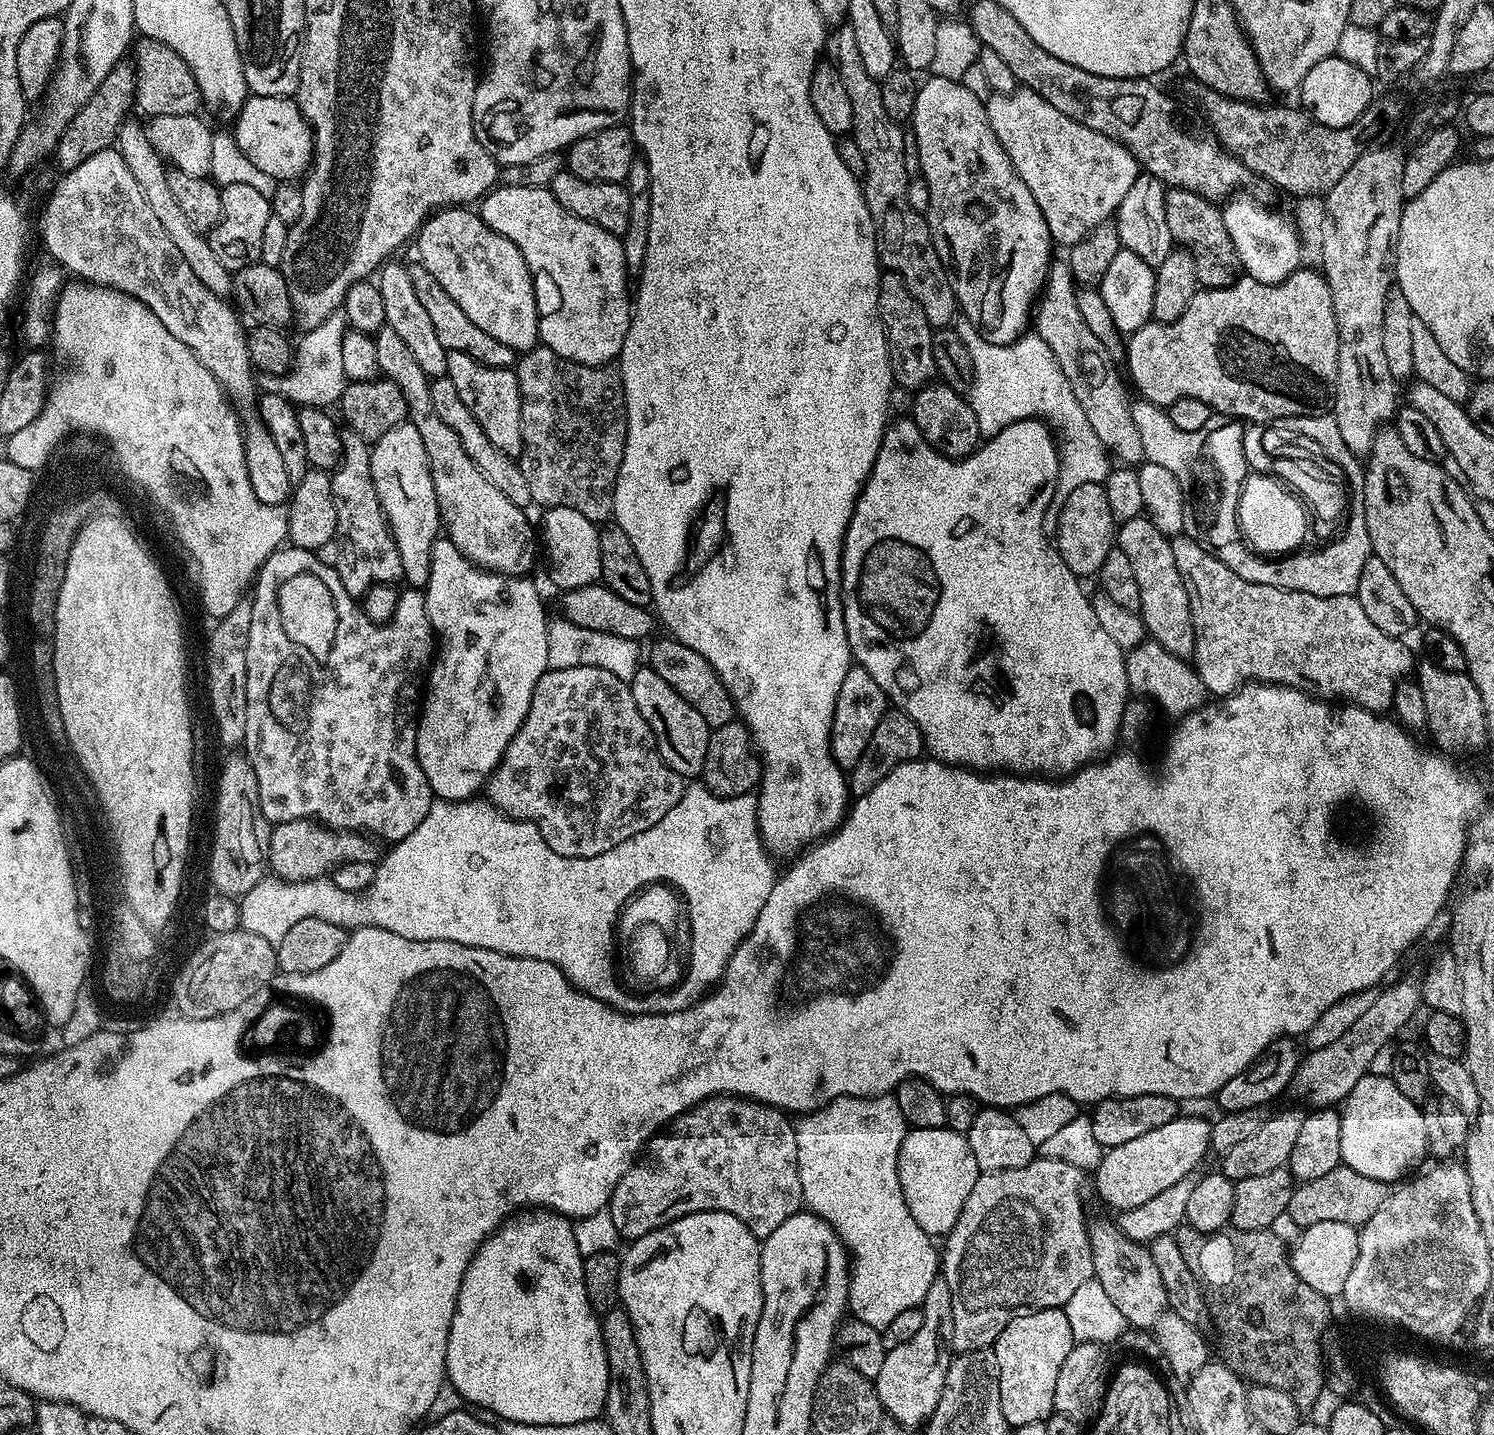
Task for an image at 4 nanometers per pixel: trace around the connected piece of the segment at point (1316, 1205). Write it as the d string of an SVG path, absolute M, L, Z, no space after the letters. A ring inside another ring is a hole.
M1341 1166L1330 1170L1330 1174L1322 1174L1322 1178L1297 1183L1292 1189L1287 1212L1301 1230L1314 1226L1314 1222L1346 1222L1363 1226L1370 1218L1374 1218L1378 1206L1386 1202L1389 1191L1385 1181L1366 1178L1366 1174L1358 1174L1358 1170Z

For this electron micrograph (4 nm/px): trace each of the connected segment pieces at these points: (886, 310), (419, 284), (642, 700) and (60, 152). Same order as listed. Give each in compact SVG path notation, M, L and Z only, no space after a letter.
M881 271L880 285L878 286L878 314L880 321L884 323L884 333L888 339L888 360L892 363L893 381L901 388L919 390L926 384L933 383L937 375L934 362L934 342L932 341L933 326L926 322L926 314L918 302L914 302L914 294L906 286L900 272Z
M409 263L407 269L410 274L410 283L414 286L414 294L418 294L418 302L422 302L422 307L425 308L430 323L434 326L434 334L438 334L438 342L442 342L442 346L448 353L470 354L470 358L474 358L474 362L482 362L482 366L512 368L515 365L518 359L517 352L510 346L498 342L498 338L486 334L486 330L478 330L478 326L474 326L470 318L466 318L458 302L454 302L454 298L450 298L450 294L446 294L446 290L438 286L438 278L434 278L434 274L430 274L430 270L426 270L424 264Z
M641 666L630 681L630 687L638 706L638 714L646 718L666 766L685 778L699 777L706 762L710 731L706 718L702 718L702 714L698 714L698 710L694 710L694 706L690 706L690 702L686 702L678 690L674 690L674 686L668 685L660 675L654 674L652 668Z
M128 62L116 64L114 70L110 70L110 74L102 78L98 90L94 90L86 106L82 106L82 110L78 110L78 114L74 114L72 121L64 127L64 133L56 143L54 153L54 161L56 160L57 166L60 167L59 171L65 173L74 170L82 166L82 162L86 162L86 158L90 158L95 152L113 147L121 126L129 119L128 111L133 111L135 102L135 67Z

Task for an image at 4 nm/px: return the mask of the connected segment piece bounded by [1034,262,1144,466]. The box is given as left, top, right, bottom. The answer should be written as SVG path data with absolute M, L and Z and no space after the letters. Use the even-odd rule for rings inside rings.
M1066 262L1053 263L1048 269L1048 278L1034 305L1035 335L1040 336L1042 342L1046 342L1050 346L1050 350L1054 350L1054 358L1058 358L1058 366L1062 366L1062 374L1066 374L1066 382L1070 382L1070 390L1074 390L1074 398L1078 398L1078 406L1082 406L1082 414L1086 414L1086 422L1090 422L1091 429L1097 434L1105 451L1116 460L1120 459L1117 461L1123 462L1125 465L1139 465L1144 460L1144 451L1142 450L1142 438L1138 435L1138 426L1134 426L1133 401L1128 400L1129 385L1126 383L1121 369L1120 372L1116 369L1117 361L1106 350L1106 346L1102 346L1102 342L1098 342L1098 338L1094 338L1090 326L1086 326L1082 313L1078 311L1077 291L1078 285L1075 278L1072 277L1070 266Z

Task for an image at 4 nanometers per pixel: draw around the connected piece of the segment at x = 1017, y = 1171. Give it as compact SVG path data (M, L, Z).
M1037 1158L1031 1160L1026 1166L1018 1166L1014 1170L998 1170L997 1172L981 1172L978 1182L974 1182L974 1190L970 1190L970 1198L966 1198L966 1206L962 1206L962 1214L958 1214L958 1222L952 1227L951 1232L948 1233L946 1239L942 1244L942 1276L943 1279L951 1282L952 1290L952 1305L954 1306L954 1326L952 1327L952 1339L950 1341L950 1348L953 1353L959 1354L962 1352L973 1352L979 1348L992 1348L995 1345L998 1334L1002 1334L1002 1330L1006 1330L1006 1326L1012 1321L1015 1316L1021 1315L1025 1312L1037 1312L1038 1310L1046 1310L1047 1308L1063 1308L1067 1300L1074 1295L1074 1290L1087 1280L1093 1279L1092 1274L1092 1238L1088 1234L1089 1221L1084 1220L1084 1204L1080 1201L1079 1188L1084 1184L1085 1173L1081 1171L1078 1166L1072 1166L1069 1162L1062 1162L1056 1160L1048 1160Z

